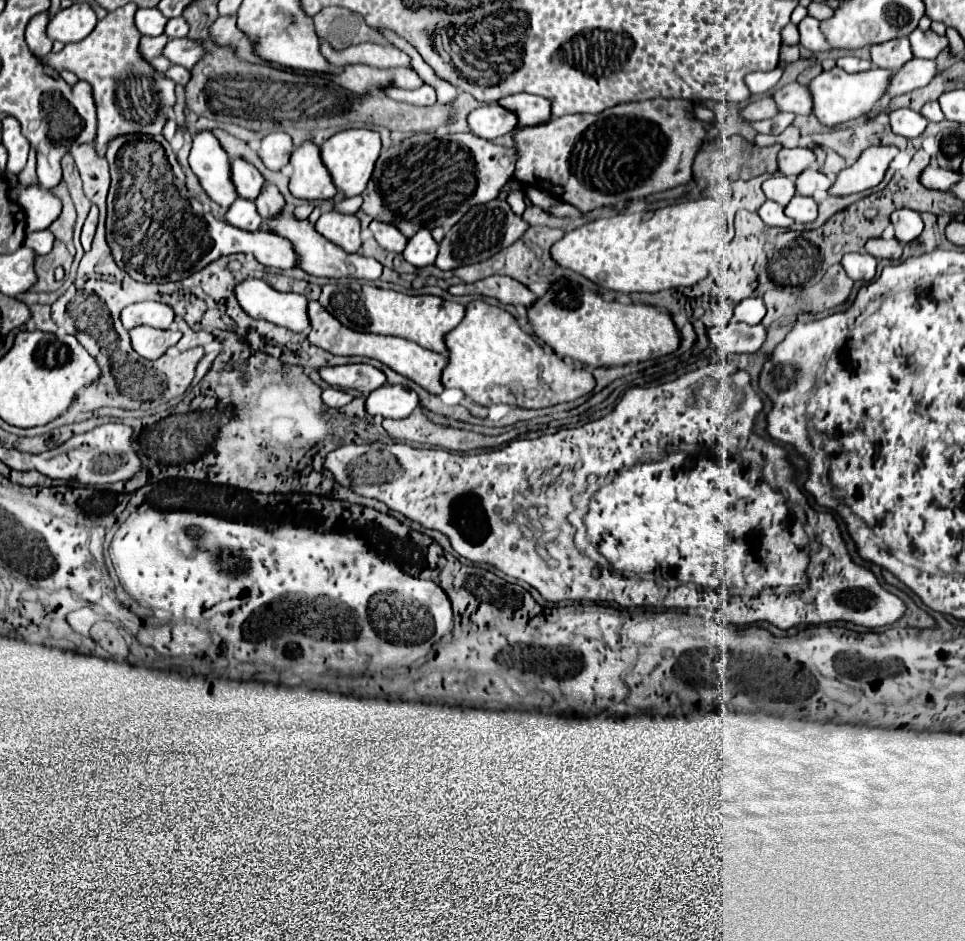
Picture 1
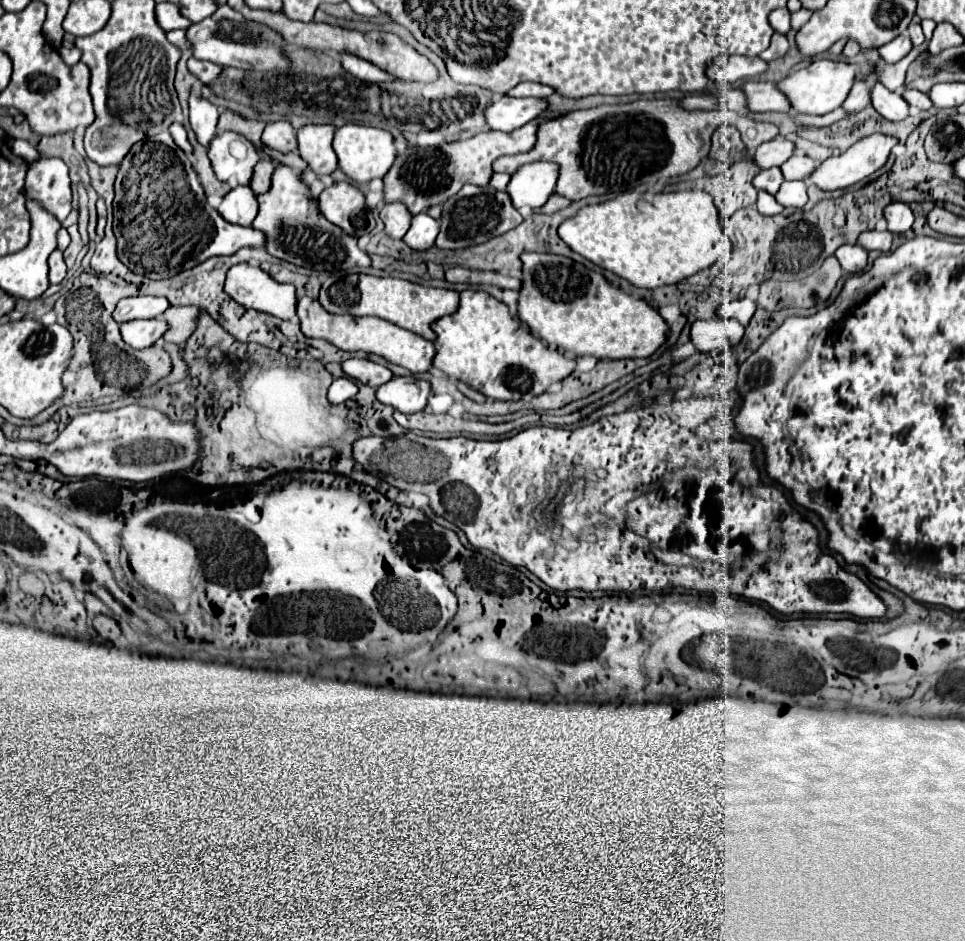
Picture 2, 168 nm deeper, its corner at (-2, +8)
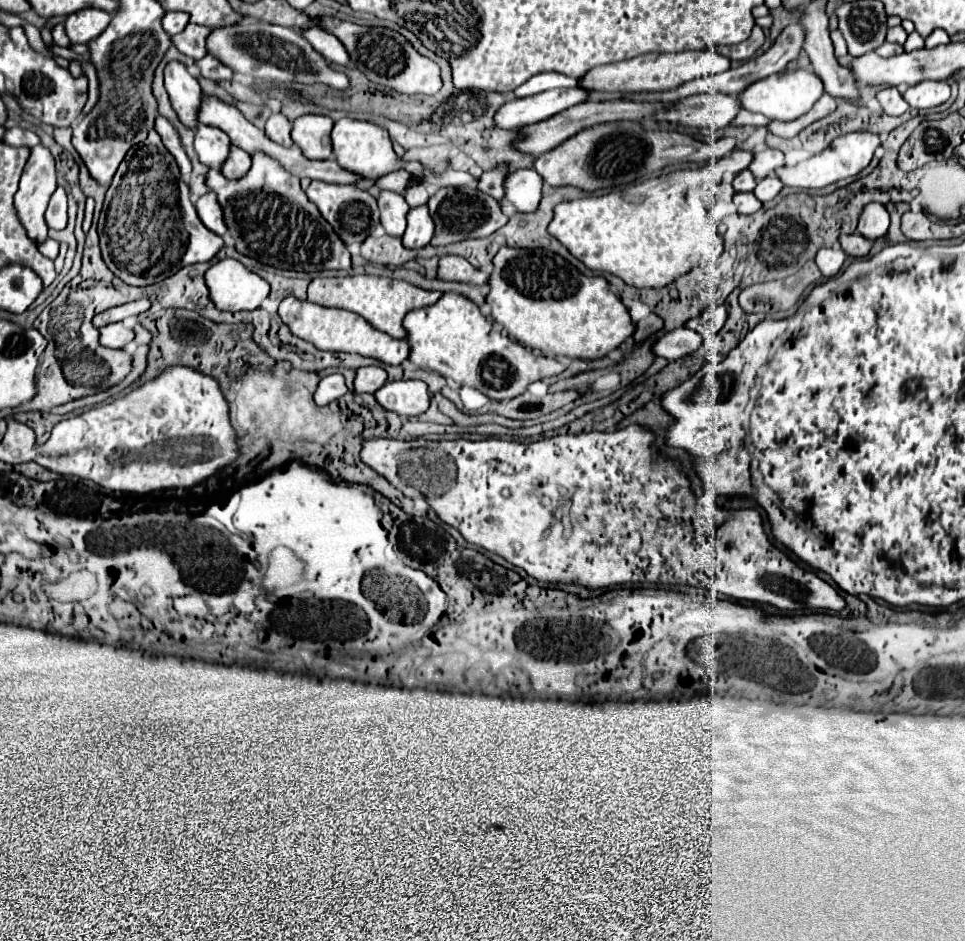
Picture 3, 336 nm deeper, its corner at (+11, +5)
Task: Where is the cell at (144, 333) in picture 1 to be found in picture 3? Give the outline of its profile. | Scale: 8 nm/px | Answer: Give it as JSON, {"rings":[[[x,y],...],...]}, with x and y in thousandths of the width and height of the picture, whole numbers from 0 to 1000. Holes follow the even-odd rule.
{"rings":[[[115,343],[105,350],[105,367],[115,369],[115,371],[125,371],[138,360],[140,360],[138,350],[134,350],[127,343]]]}

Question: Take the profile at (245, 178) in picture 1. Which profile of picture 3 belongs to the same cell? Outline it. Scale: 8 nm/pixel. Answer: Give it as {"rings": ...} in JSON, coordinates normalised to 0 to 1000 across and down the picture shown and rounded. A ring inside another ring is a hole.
{"rings":[[[206,133],[202,141],[202,160],[206,165],[208,175],[217,180],[229,180],[237,167],[239,150],[237,146],[223,135]]]}

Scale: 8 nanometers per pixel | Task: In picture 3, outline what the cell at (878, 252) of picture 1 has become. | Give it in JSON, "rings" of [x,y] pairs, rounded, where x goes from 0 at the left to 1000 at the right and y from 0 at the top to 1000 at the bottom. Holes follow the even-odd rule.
{"rings":[[[890,248],[874,250],[874,252],[869,252],[869,258],[872,258],[874,267],[882,273],[898,273],[905,262],[905,256],[901,256],[898,252],[894,252]]]}

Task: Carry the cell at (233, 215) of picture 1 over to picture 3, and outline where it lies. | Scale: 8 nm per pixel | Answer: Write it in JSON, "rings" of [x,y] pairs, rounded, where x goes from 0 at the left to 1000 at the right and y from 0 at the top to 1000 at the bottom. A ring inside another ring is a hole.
{"rings":[[[212,205],[210,209],[206,209],[204,216],[202,216],[202,222],[204,222],[204,228],[206,228],[206,233],[210,235],[210,239],[215,243],[219,243],[225,250],[233,250],[235,248],[231,222],[229,222],[223,205]]]}

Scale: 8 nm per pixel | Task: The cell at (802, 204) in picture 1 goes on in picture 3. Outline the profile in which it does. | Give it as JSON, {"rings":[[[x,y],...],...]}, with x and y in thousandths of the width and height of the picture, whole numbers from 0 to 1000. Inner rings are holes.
{"rings":[[[799,186],[799,188],[793,188],[787,192],[787,197],[782,199],[782,209],[789,214],[789,216],[795,216],[795,214],[801,214],[811,201],[811,194],[807,192],[805,186]]]}

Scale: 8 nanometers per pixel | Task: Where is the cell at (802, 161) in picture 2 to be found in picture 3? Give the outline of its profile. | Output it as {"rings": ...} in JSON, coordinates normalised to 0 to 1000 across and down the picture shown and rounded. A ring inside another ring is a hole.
{"rings":[[[793,158],[789,163],[782,163],[782,171],[778,173],[778,184],[782,184],[784,190],[793,190],[795,186],[803,184],[805,177],[813,175],[813,165],[805,158]]]}

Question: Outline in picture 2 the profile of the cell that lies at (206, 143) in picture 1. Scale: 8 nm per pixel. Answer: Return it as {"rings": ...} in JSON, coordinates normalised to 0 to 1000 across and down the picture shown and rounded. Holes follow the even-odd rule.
{"rings":[[[197,98],[195,104],[197,111],[197,132],[199,138],[203,140],[203,147],[209,155],[216,155],[216,151],[224,145],[224,130],[226,130],[226,115],[209,104],[203,98]]]}

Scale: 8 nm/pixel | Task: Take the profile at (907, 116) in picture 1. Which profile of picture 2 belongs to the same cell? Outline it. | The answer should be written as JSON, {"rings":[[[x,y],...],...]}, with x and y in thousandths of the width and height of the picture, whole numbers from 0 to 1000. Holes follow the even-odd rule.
{"rings":[[[914,89],[904,91],[902,108],[908,115],[908,119],[914,121],[920,128],[935,128],[935,125],[939,125],[943,121],[939,106],[931,98],[922,98]]]}

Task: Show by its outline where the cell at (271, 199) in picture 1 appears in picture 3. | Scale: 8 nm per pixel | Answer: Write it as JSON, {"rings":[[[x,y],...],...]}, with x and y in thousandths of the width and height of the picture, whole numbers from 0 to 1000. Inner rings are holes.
{"rings":[[[239,156],[239,163],[237,163],[237,167],[235,167],[229,184],[231,184],[235,190],[246,192],[246,190],[254,188],[258,180],[260,180],[260,165],[254,163],[252,158]]]}

